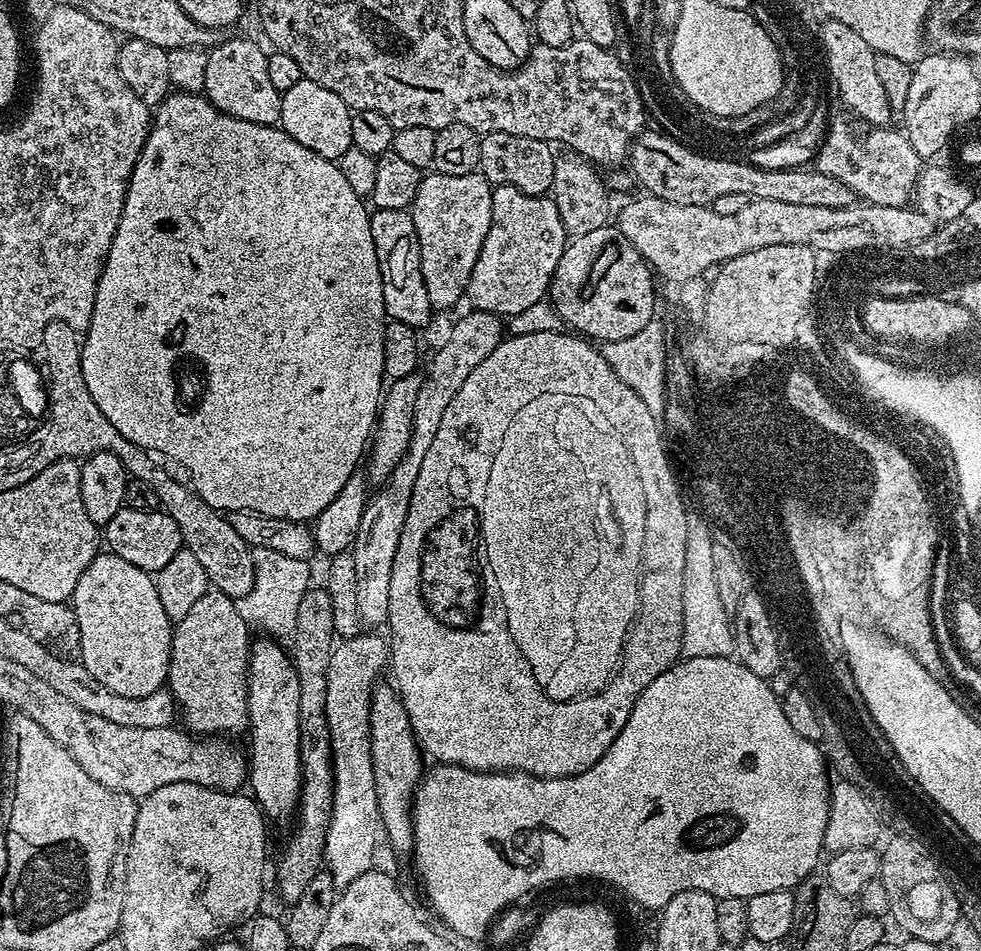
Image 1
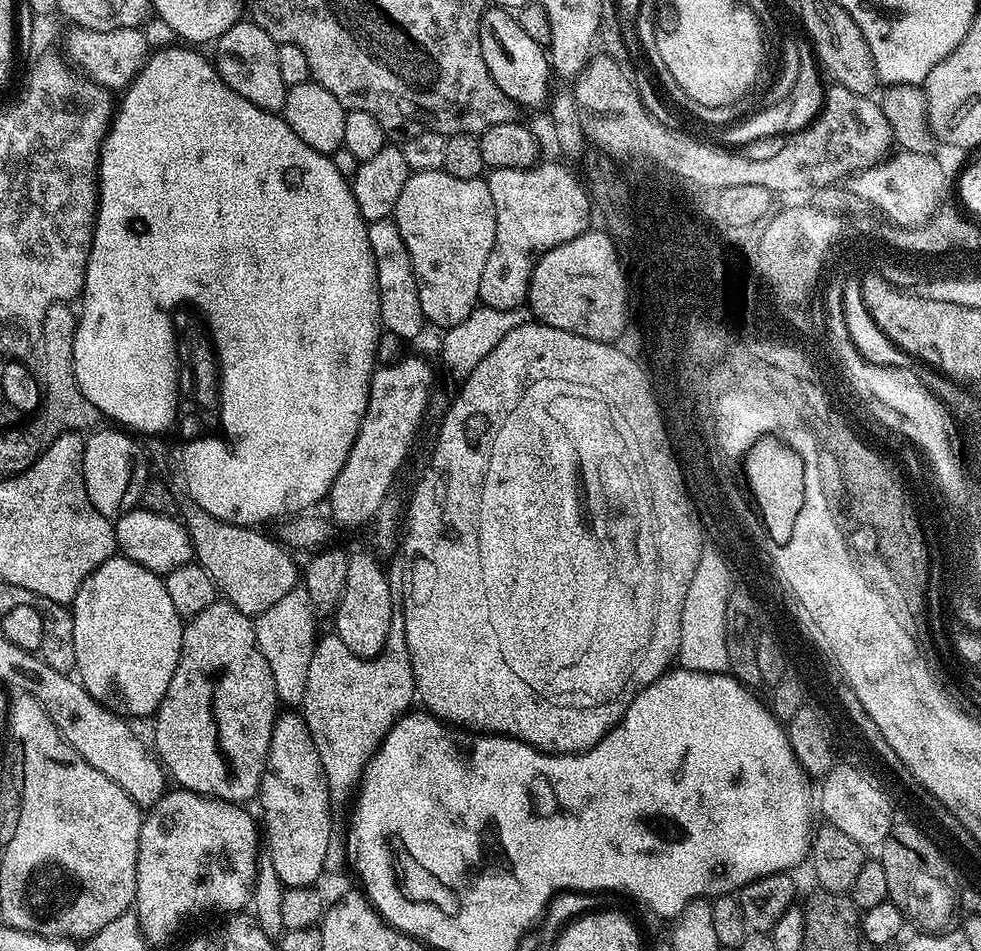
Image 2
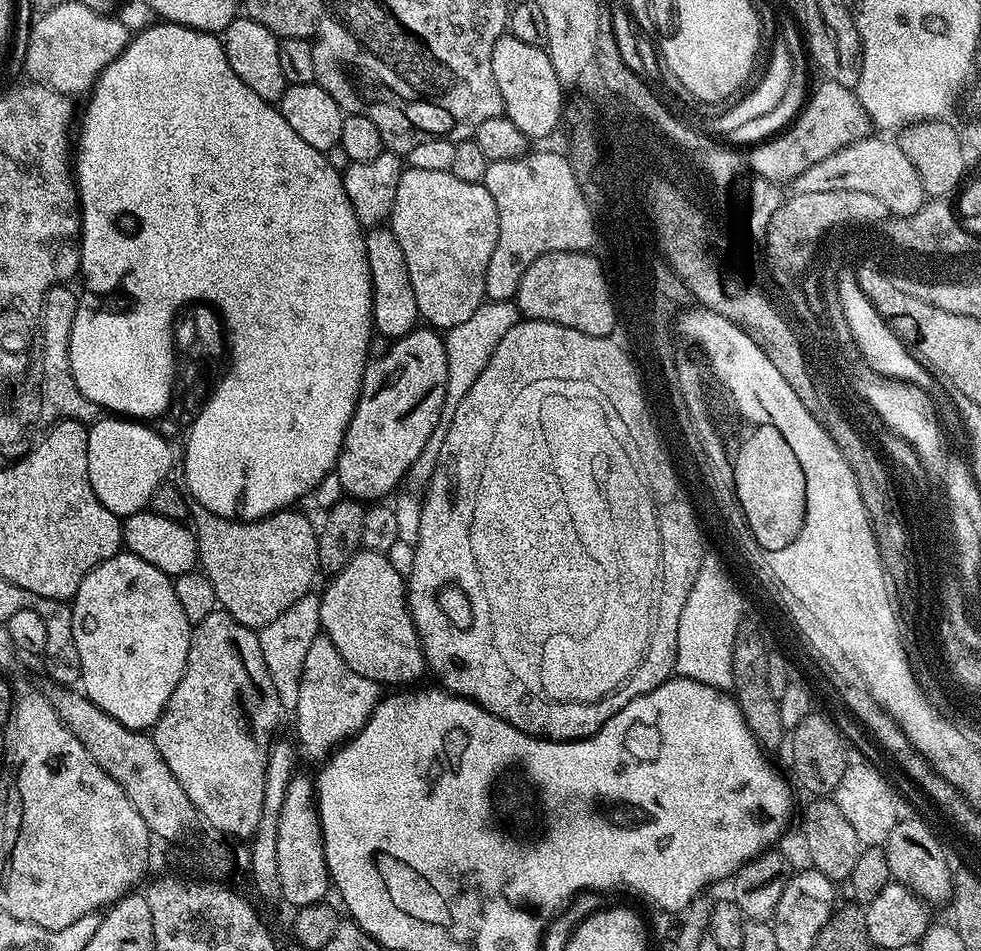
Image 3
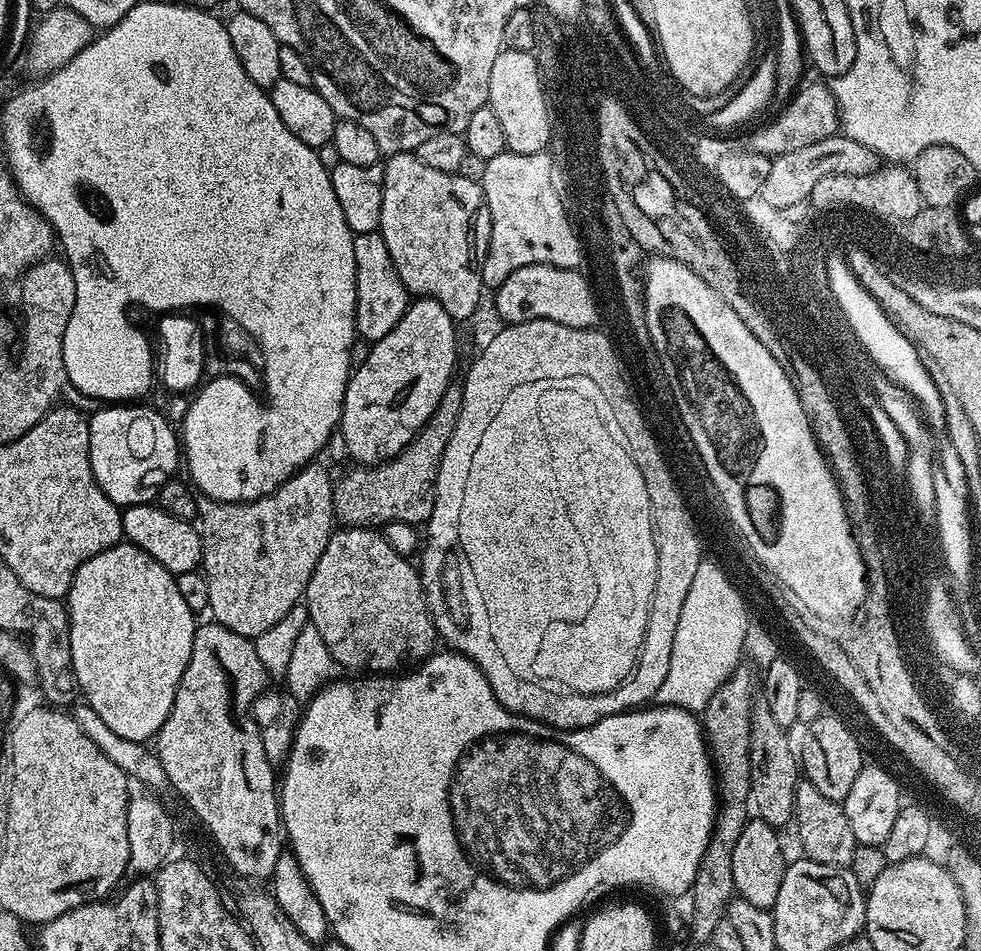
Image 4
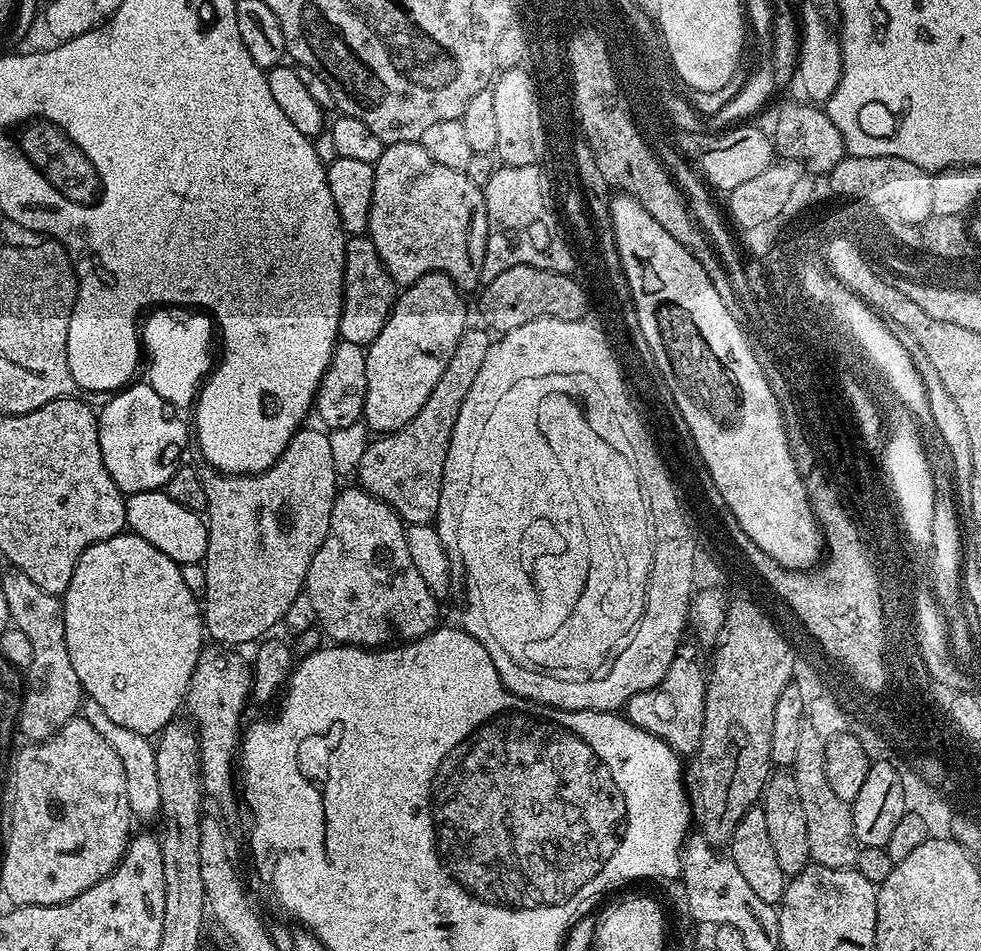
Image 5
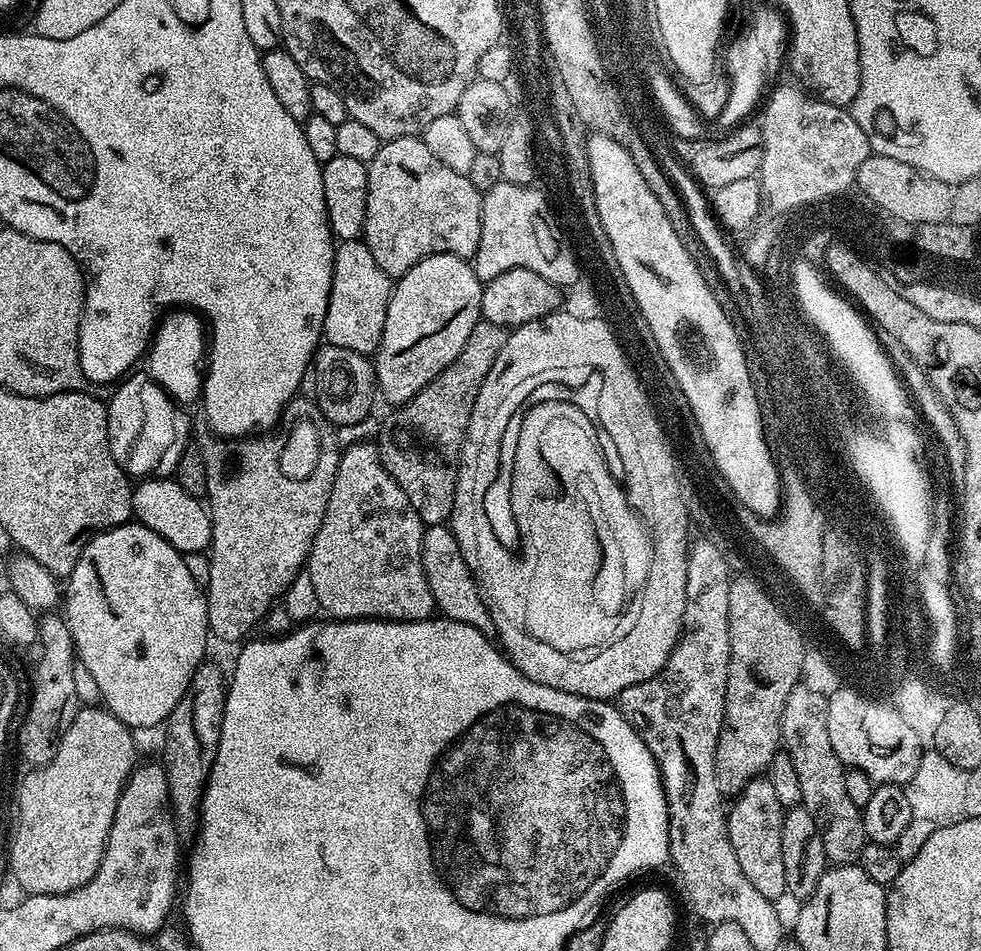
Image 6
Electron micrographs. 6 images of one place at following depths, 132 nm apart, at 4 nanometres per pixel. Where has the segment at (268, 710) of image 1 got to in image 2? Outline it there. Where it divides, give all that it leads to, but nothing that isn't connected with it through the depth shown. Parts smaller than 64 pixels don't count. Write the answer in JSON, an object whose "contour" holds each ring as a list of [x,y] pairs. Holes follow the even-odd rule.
{"contour":[[[296,710],[277,715],[272,727],[268,767],[260,779],[258,805],[264,811],[262,820],[262,844],[268,848],[267,863],[274,866],[274,874],[284,883],[285,888],[310,888],[317,883],[320,875],[325,875],[328,851],[334,846],[332,841],[332,811],[334,805],[327,788],[326,774],[323,773],[321,759],[314,746],[314,739],[304,721],[303,715]]]}

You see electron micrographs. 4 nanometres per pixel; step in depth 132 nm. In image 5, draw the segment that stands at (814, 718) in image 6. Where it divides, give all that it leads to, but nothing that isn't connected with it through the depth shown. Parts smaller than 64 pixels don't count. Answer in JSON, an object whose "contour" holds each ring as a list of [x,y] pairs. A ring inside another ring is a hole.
{"contour":[[[801,746],[790,768],[793,778],[798,782],[798,798],[802,798],[802,811],[806,814],[806,838],[810,838],[811,863],[827,868],[853,867],[862,846],[856,841],[849,801],[838,798],[826,778],[823,747]]]}

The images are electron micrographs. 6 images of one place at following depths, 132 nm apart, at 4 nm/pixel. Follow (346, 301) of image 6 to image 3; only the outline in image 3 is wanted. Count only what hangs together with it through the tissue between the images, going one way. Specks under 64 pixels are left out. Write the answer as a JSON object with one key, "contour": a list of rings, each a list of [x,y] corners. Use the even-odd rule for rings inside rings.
{"contour":[[[372,226],[364,233],[366,258],[372,279],[372,322],[377,333],[389,341],[400,339],[417,327],[420,320],[418,302],[414,302],[414,286],[410,286],[410,274],[406,270],[406,258],[398,238],[394,238],[391,227]]]}

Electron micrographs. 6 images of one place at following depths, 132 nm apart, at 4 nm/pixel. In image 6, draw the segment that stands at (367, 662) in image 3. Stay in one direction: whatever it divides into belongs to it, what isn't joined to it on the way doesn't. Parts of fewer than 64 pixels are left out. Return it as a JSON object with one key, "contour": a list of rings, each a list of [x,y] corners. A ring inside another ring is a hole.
{"contour":[[[372,442],[347,445],[340,453],[330,502],[326,502],[326,514],[306,565],[312,592],[317,602],[329,612],[327,615],[338,620],[429,619],[437,607],[422,564],[425,529],[420,515],[414,506],[410,506],[410,498],[406,498],[406,490],[402,490],[382,466],[379,447]]]}

